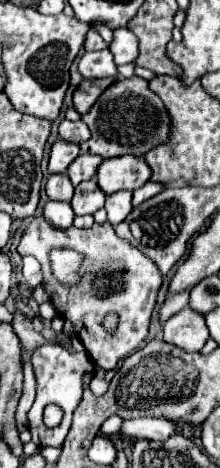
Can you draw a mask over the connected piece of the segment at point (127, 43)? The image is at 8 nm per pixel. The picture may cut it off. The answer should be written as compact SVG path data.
M120 27L114 31L114 39L108 49L114 55L116 65L126 65L138 57L138 39L128 27Z

